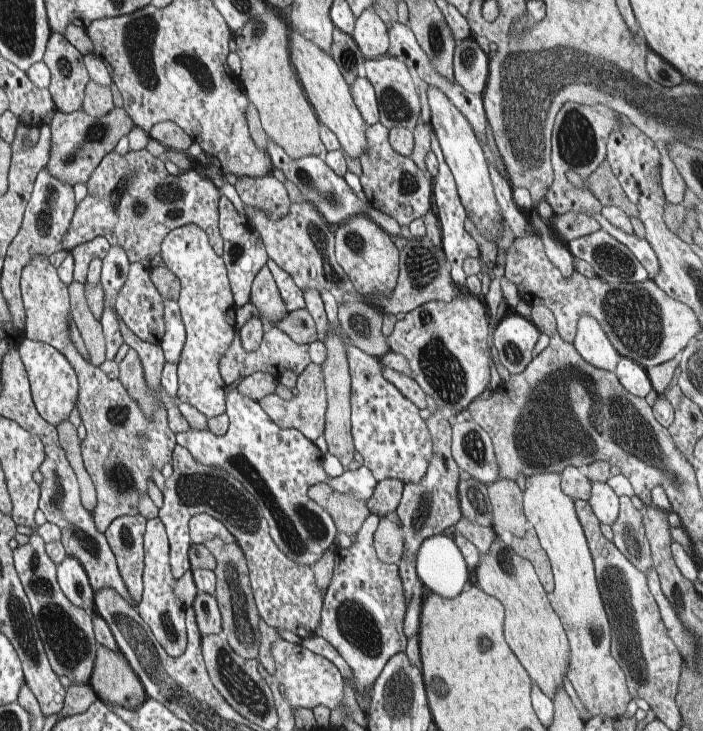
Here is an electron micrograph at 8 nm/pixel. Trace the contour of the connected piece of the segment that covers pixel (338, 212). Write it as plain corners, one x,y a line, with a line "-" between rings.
267,143
269,158
274,168
282,170
287,180
290,180
302,194
302,197
309,201
329,223
332,228
344,223
349,217
359,213
367,213
367,203
361,202
349,190
343,177
337,176
322,160
322,156
309,155
300,159
292,159
285,150
277,143

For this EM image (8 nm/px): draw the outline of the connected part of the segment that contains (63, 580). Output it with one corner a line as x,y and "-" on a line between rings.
66,556
57,567
58,583
65,596
86,612
94,612
95,594
90,587
81,563
72,556

